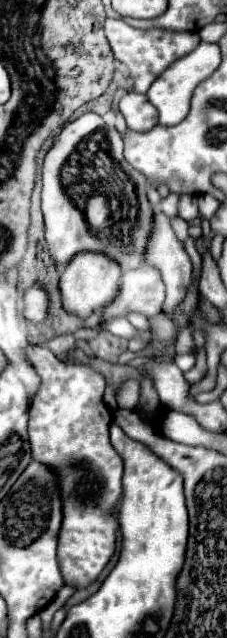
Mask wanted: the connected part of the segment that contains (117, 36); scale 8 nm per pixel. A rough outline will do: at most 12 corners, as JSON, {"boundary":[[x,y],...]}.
{"boundary":[[107,19],[105,35],[133,90],[197,47],[197,33],[139,31]]}

